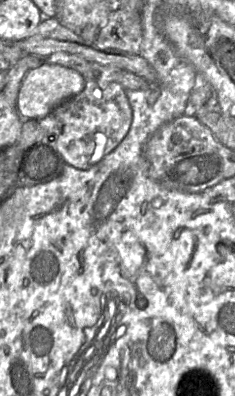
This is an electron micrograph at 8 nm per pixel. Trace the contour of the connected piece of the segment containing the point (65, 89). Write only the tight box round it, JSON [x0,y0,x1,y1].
[16,60,85,119]

